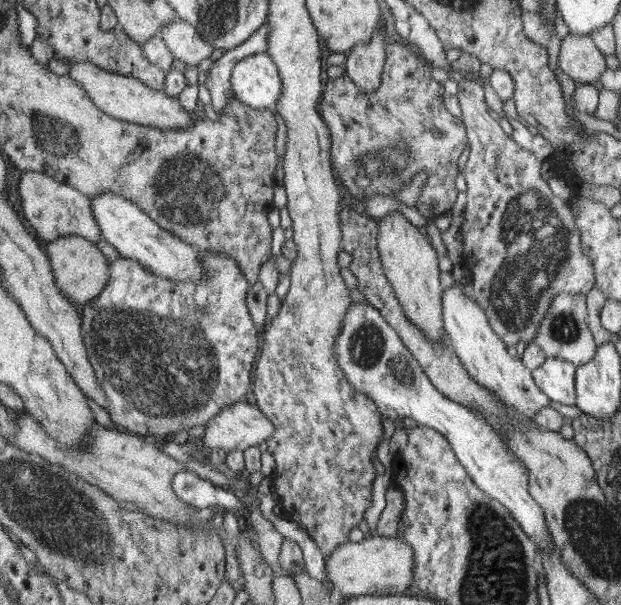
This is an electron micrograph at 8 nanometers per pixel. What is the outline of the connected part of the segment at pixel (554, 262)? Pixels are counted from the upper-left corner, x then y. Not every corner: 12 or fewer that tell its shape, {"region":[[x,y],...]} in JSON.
{"region":[[457,81],[471,299],[504,345],[593,288],[568,201]]}

